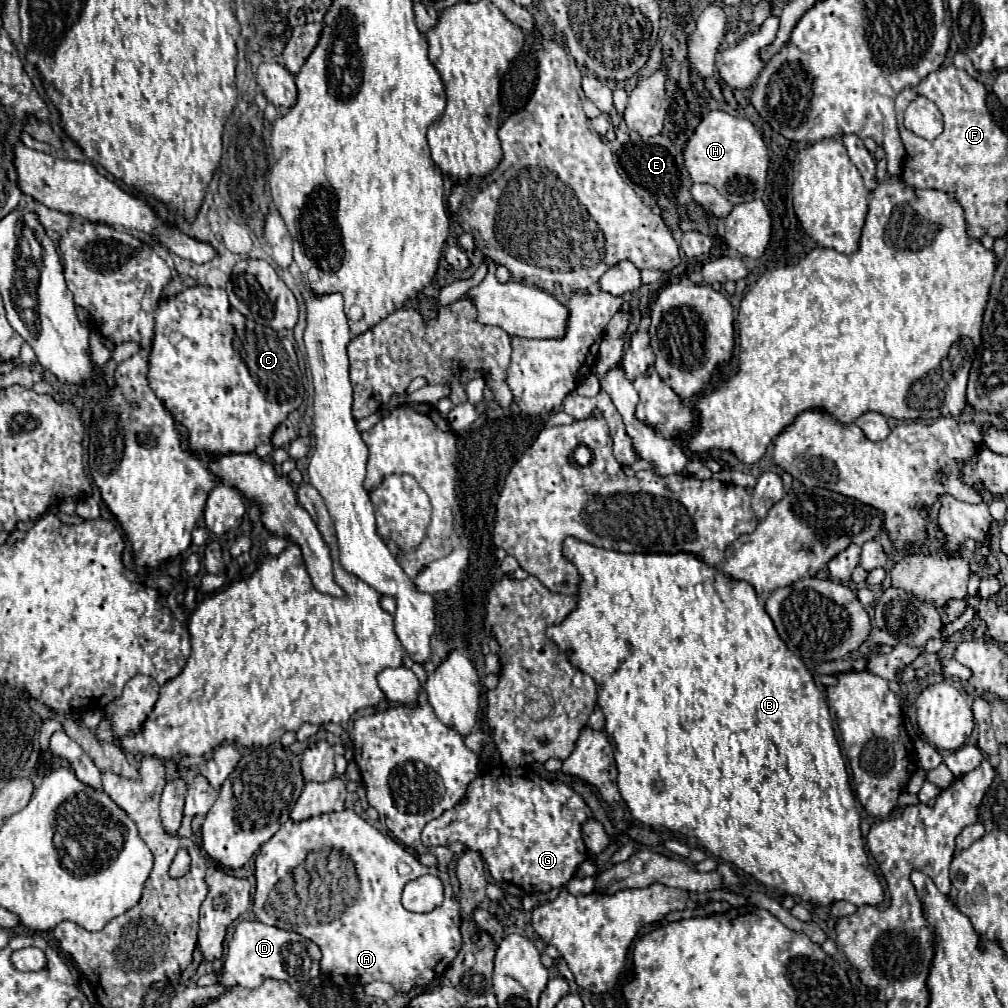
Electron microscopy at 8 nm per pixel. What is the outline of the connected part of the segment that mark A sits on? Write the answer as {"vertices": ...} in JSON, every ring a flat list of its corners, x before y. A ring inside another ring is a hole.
{"vertices":[[352,809,324,813,304,821,288,819,278,833,260,847,256,855,256,897,252,911,260,923,294,931,314,941,322,951,322,975,344,987,386,981,406,993,412,987,428,985,436,975,442,975,462,945,460,905,446,871,422,865,400,843,382,835],[426,873,444,881,444,903,430,913,406,911,400,903,404,885]]}

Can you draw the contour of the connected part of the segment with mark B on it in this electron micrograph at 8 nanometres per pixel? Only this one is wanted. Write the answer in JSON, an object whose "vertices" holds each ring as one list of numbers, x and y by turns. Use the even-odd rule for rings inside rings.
{"vertices":[[566,537,564,557,572,561,580,573,578,605,560,625,548,627,546,633,552,641,556,641,560,651,568,651,570,663,590,675,598,685,598,707,606,717,606,733,614,739,616,745,616,783,632,817,654,829,666,827,682,835,696,837,696,843,714,857,734,863,744,873,754,875,768,887,798,895,800,899,814,905,828,907,834,901,880,905,884,901,884,889,878,883,874,869,870,867,864,853,860,815,832,729,828,705,820,689,814,685,812,673,806,669,802,659,792,655,786,643,780,639,770,615,758,603,752,585,748,585,746,581,736,581,722,573,720,567,704,565,704,561,700,561,698,557,688,557,688,553,620,553,588,545,574,537]]}

